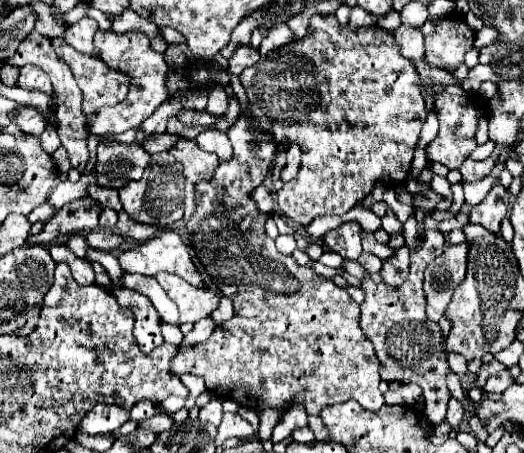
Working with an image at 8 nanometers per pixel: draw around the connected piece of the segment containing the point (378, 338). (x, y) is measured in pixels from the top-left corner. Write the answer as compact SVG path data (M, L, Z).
M410 216L404 222L404 232L402 232L406 246L410 248L410 274L406 282L402 286L388 286L384 282L376 284L370 276L362 280L366 298L360 304L362 310L360 326L374 344L376 356L380 360L380 376L388 382L396 380L402 384L408 382L418 384L426 398L426 410L424 410L426 418L428 422L432 422L432 426L436 426L444 420L448 410L448 400L452 396L446 386L450 364L448 364L448 352L444 346L442 328L438 326L438 322L428 322L422 282L428 262L444 252L444 236L440 230L432 230L432 228L424 228L420 236L416 226L418 226L416 216Z

